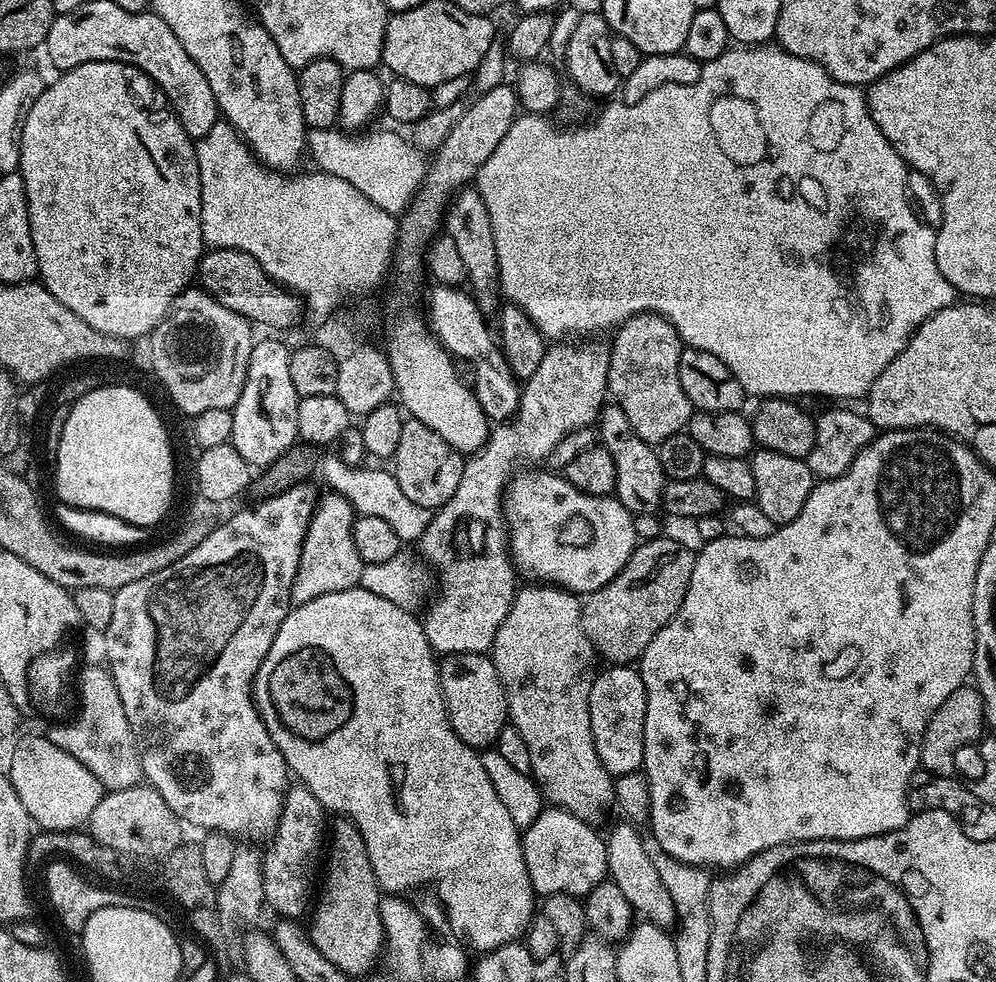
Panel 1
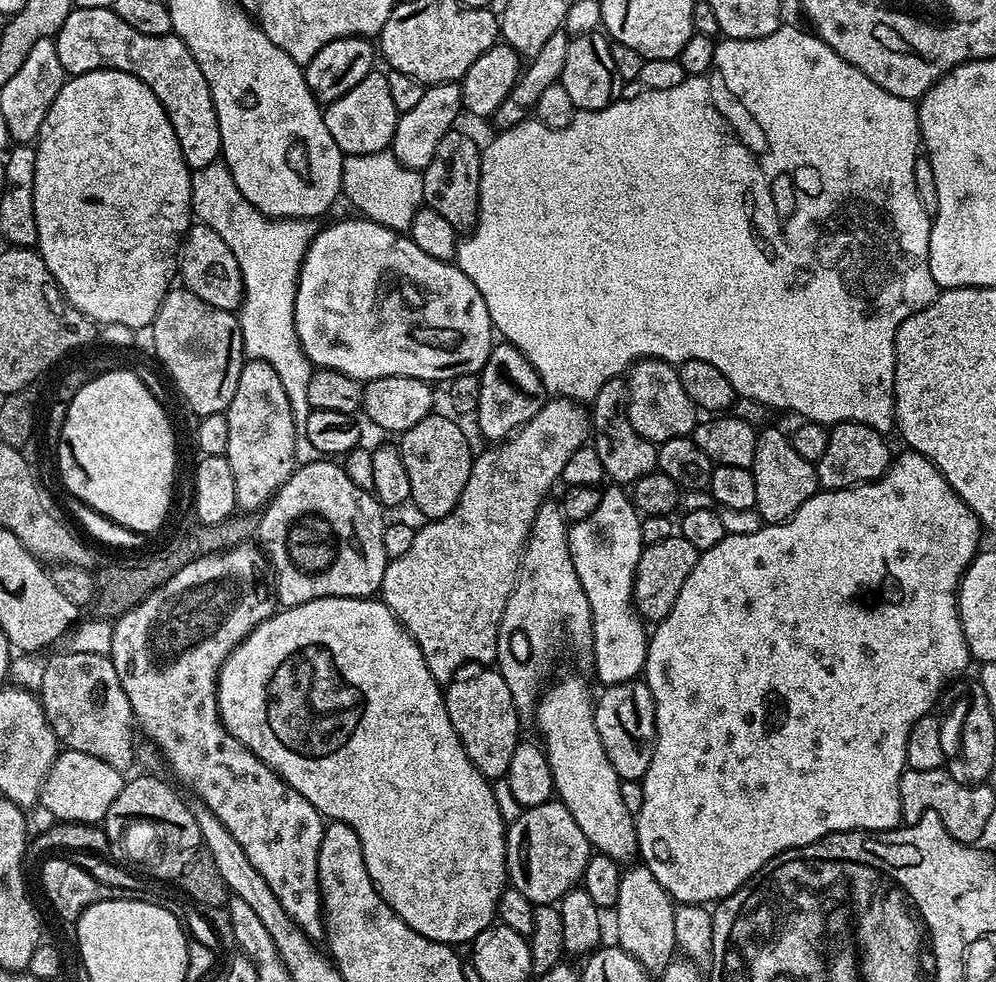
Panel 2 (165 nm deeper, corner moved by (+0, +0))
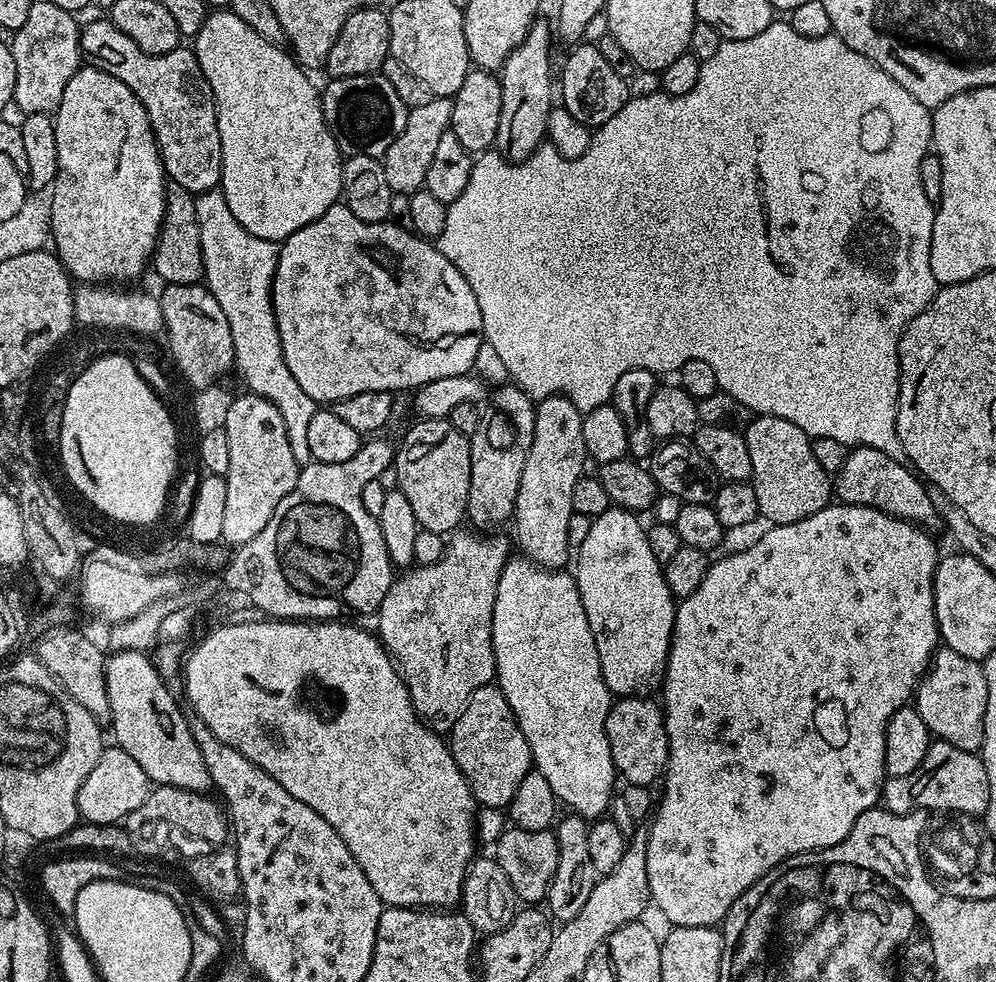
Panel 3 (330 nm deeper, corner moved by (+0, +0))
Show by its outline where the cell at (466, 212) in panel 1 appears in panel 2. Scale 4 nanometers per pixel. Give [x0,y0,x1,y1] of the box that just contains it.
[423,130,481,234]

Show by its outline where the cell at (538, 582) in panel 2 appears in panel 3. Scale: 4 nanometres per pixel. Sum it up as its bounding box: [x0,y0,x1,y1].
[512,396,589,570]

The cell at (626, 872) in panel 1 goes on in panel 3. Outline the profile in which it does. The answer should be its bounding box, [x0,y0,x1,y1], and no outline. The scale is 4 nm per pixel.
[492,554,618,822]

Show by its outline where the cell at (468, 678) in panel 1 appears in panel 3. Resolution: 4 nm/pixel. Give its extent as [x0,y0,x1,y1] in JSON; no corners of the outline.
[450,682,534,809]

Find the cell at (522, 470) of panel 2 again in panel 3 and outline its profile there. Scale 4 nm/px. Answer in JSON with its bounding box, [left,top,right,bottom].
[374,531,510,732]

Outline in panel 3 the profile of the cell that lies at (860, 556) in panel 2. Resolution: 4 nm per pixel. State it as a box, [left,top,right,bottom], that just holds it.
[646,502,941,928]

